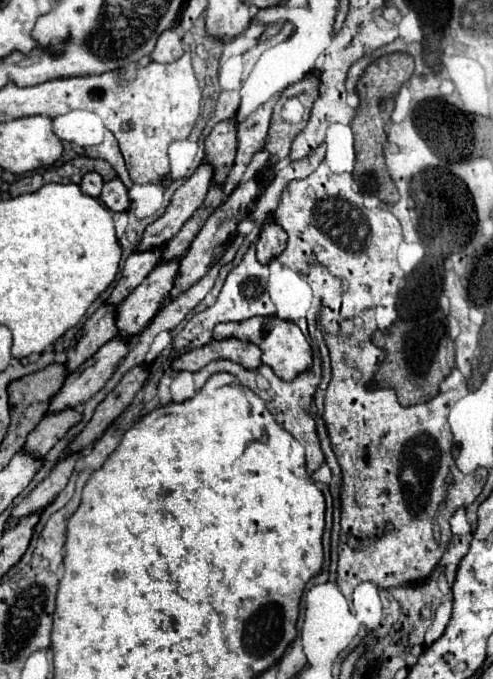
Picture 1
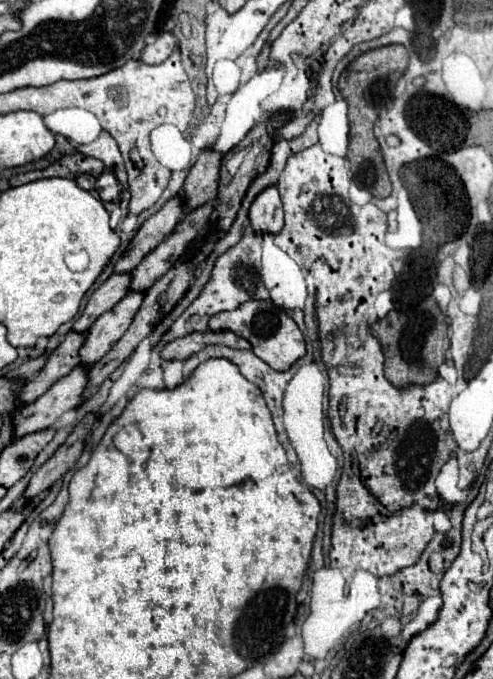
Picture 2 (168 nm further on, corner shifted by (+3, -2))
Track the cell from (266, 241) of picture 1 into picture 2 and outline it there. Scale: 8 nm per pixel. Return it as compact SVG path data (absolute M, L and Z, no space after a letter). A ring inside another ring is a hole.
M276 187L264 189L264 193L256 197L250 209L250 223L256 233L278 235L282 231L284 213L282 213L282 203L280 203L280 195Z

